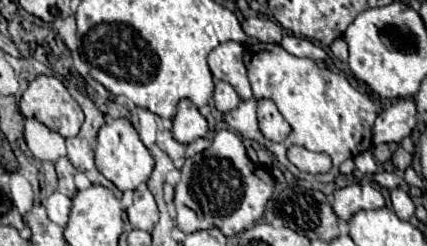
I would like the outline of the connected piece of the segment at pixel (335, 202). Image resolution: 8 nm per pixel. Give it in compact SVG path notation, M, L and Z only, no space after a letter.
M353 183L349 187L343 187L343 189L337 189L331 197L331 205L333 205L333 211L339 219L343 221L351 221L351 217L357 213L357 211L363 211L363 209L379 209L385 205L385 199L383 195L369 187L363 191L363 187L359 183Z

